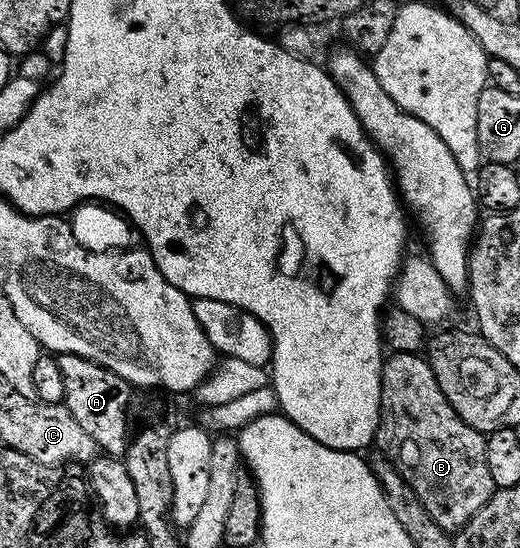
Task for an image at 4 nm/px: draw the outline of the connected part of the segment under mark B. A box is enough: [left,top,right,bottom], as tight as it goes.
[374,353,496,519]

